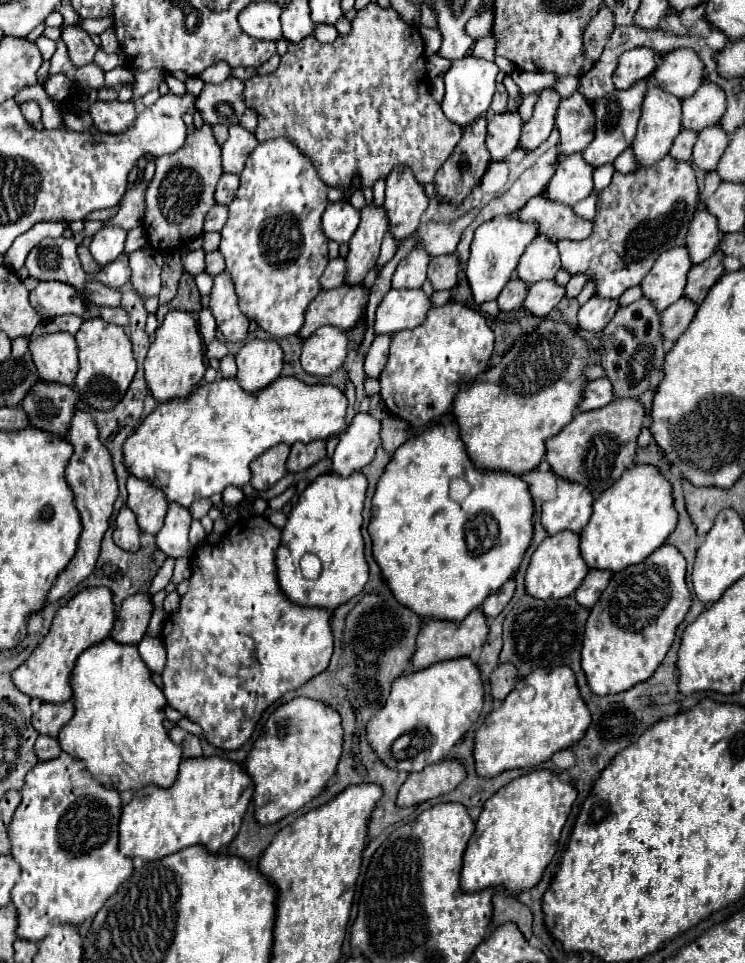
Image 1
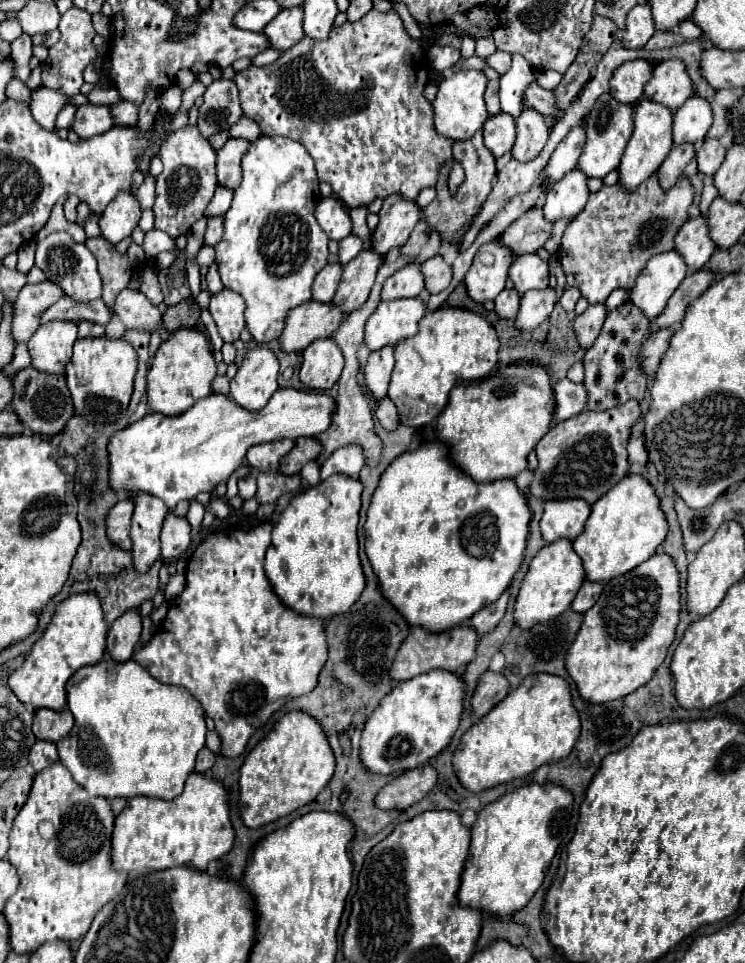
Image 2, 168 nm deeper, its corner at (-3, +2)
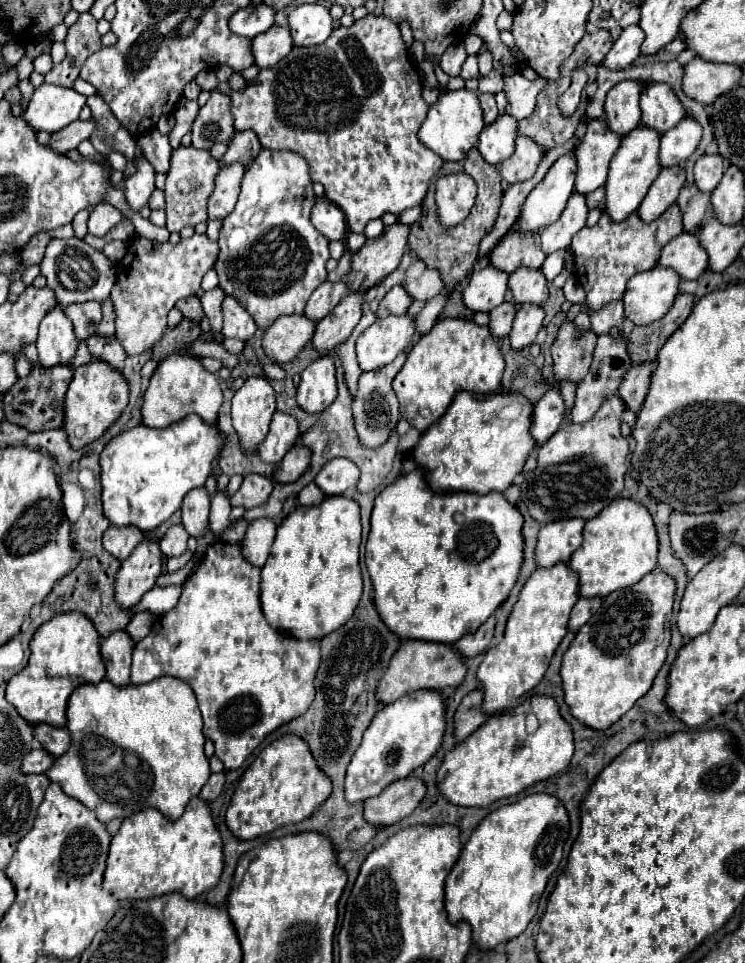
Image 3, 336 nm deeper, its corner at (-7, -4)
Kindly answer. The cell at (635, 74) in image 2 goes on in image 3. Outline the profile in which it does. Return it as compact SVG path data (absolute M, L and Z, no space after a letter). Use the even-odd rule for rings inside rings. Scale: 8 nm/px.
M622 80L606 96L608 126L618 134L628 134L640 124L640 96L644 86L636 80Z

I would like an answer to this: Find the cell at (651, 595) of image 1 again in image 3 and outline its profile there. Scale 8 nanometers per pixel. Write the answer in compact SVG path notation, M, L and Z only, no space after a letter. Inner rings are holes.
M650 572L640 582L606 596L600 610L584 624L562 658L564 700L574 718L590 728L608 728L642 698L666 662L670 646L670 620L676 580L662 572Z

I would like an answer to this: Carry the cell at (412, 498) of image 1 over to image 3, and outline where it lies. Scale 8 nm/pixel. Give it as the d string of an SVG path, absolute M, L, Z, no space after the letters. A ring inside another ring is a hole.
M416 468L410 474L396 478L392 484L388 484L378 494L378 498L374 502L372 528L370 528L368 542L366 542L366 568L368 568L372 584L374 584L374 604L376 604L378 612L380 612L384 624L388 624L388 628L392 628L392 632L396 632L400 638L416 638L416 640L446 642L446 644L454 644L462 636L474 632L508 598L508 592L514 588L514 584L518 580L520 564L522 564L522 542L524 542L522 532L520 532L522 526L524 526L524 518L522 518L520 510L514 504L510 504L504 498L502 492L490 492L486 496L480 496L480 494L474 494L474 492L472 494L466 494L466 492L436 494L430 488L430 484L426 482L422 468Z

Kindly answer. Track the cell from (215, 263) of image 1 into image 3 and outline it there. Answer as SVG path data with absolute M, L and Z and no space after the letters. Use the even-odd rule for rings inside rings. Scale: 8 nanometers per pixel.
M212 288L202 296L202 308L204 314L210 318L212 332L218 332L222 328L222 300L226 298L222 288Z

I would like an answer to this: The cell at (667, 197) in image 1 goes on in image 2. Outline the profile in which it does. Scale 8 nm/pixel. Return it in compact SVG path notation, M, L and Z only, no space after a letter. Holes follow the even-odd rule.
M652 176L634 192L626 192L614 184L590 194L586 208L566 226L558 250L566 286L578 288L590 304L606 302L612 290L630 290L650 256L672 250L672 238L688 220L692 198L694 190L686 176L668 192L664 192L658 186L658 178Z

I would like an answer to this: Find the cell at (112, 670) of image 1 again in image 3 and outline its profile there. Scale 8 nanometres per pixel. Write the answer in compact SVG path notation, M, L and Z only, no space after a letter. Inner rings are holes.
M162 676L162 678L156 678L142 686L128 684L124 688L112 684L106 678L98 684L82 684L70 696L66 716L68 716L66 728L72 736L72 746L68 748L68 752L64 752L64 756L56 758L52 770L48 770L48 778L52 782L58 782L68 796L72 796L72 798L80 800L84 806L96 810L100 822L110 822L112 818L126 818L148 806L158 808L160 812L164 812L172 820L176 820L184 812L188 800L192 796L200 794L200 788L206 784L206 780L210 776L208 758L204 754L204 734L202 734L204 722L202 722L198 702L196 702L192 688L182 680ZM118 748L132 752L136 758L140 758L140 764L144 764L148 768L146 794L136 794L138 798L124 798L124 796L130 796L128 790L126 790L126 794L124 794L124 790L118 790L120 798L104 798L104 790L98 790L96 776L102 776L100 770L104 770L104 764Z

